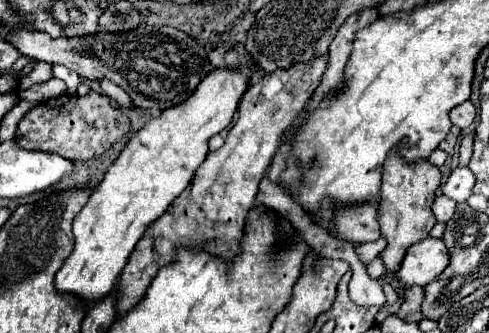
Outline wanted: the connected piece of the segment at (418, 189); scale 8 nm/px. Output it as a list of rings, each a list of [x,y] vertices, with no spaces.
[[[392,152],[384,164],[382,174],[382,188],[380,188],[380,228],[382,236],[386,238],[388,246],[382,250],[380,258],[386,268],[386,276],[390,280],[396,280],[396,270],[400,270],[400,262],[404,260],[406,250],[416,244],[418,240],[424,240],[432,226],[436,224],[436,218],[432,214],[432,202],[436,198],[436,190],[440,186],[440,170],[432,166],[428,160],[422,160],[420,164],[406,164],[398,154]]]

